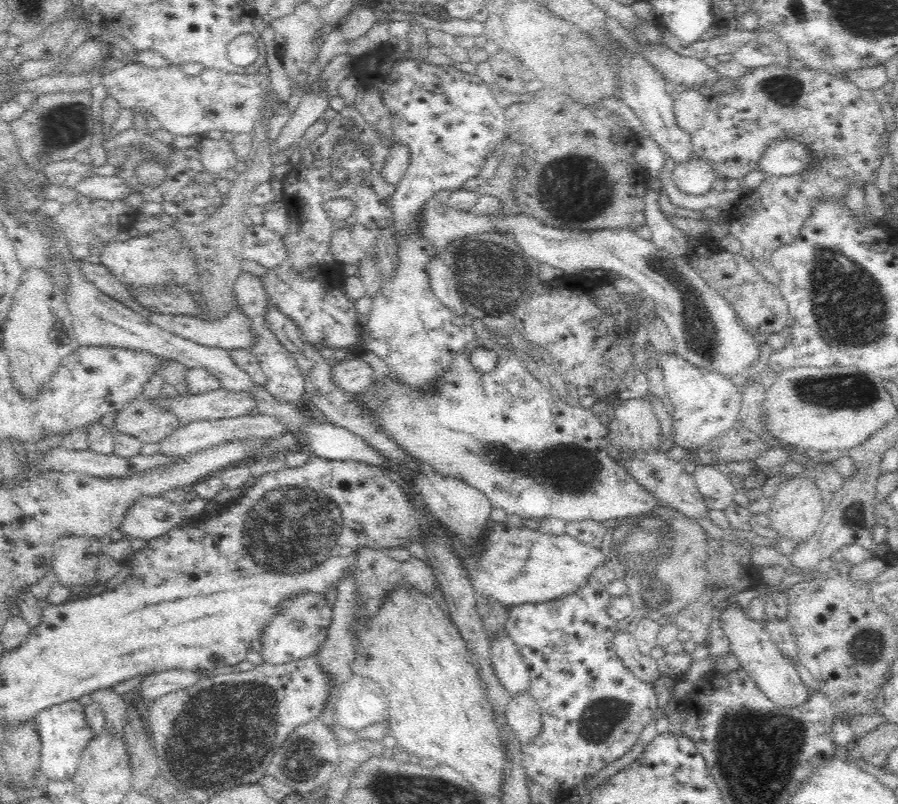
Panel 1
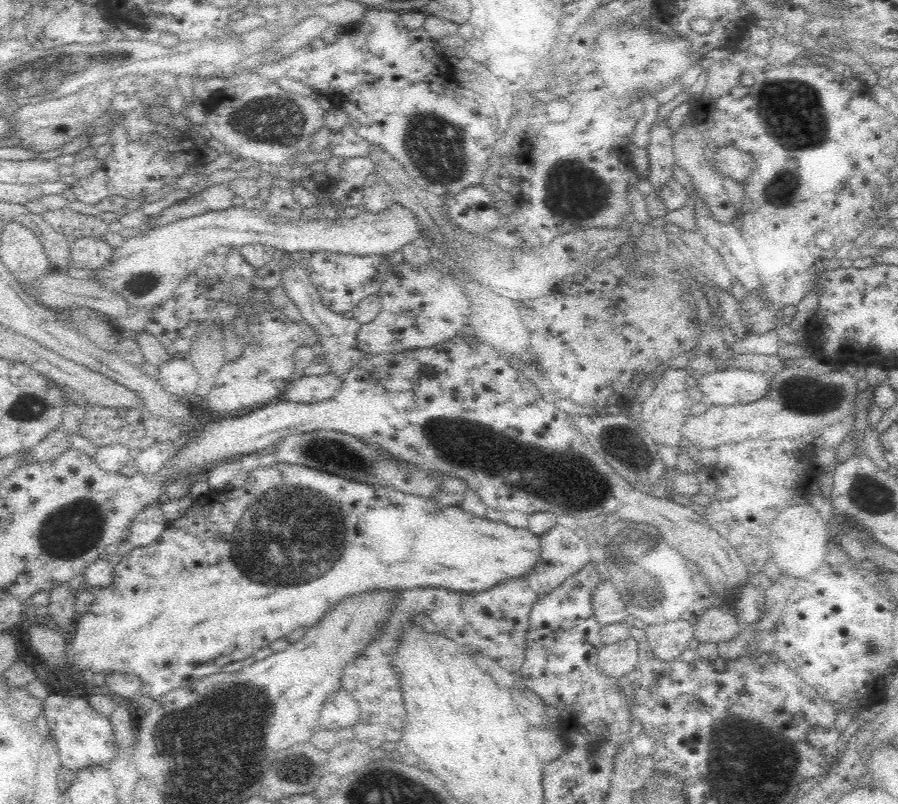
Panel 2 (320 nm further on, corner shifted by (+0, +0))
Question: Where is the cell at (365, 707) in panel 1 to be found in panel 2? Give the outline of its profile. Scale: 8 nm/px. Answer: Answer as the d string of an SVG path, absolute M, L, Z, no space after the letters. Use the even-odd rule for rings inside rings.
M340 688L329 694L324 701L319 714L319 726L322 730L350 732L359 714L360 709L356 699Z

